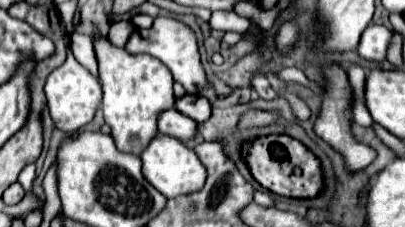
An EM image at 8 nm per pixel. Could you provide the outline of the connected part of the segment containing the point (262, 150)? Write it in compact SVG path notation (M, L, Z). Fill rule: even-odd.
M270 135L248 143L244 147L244 159L254 179L276 195L284 195L292 199L314 199L326 189L326 179L322 173L320 159L300 141L288 135Z

